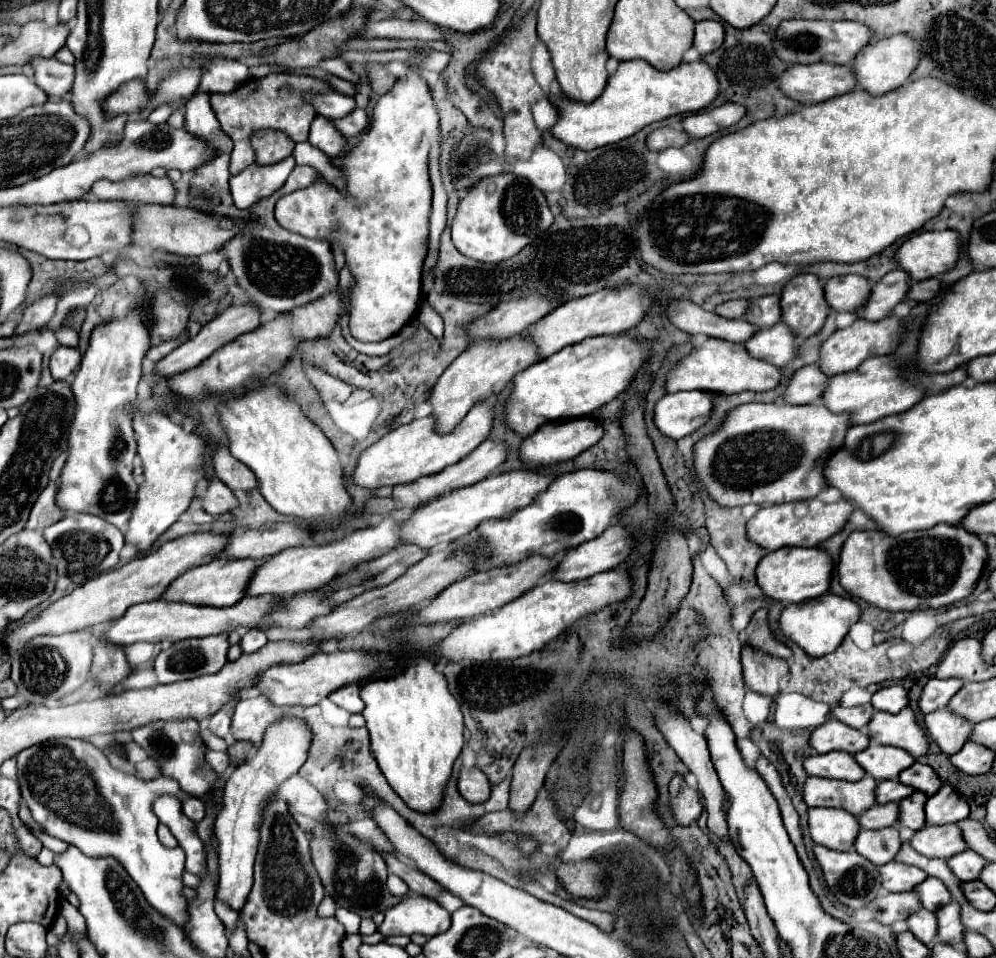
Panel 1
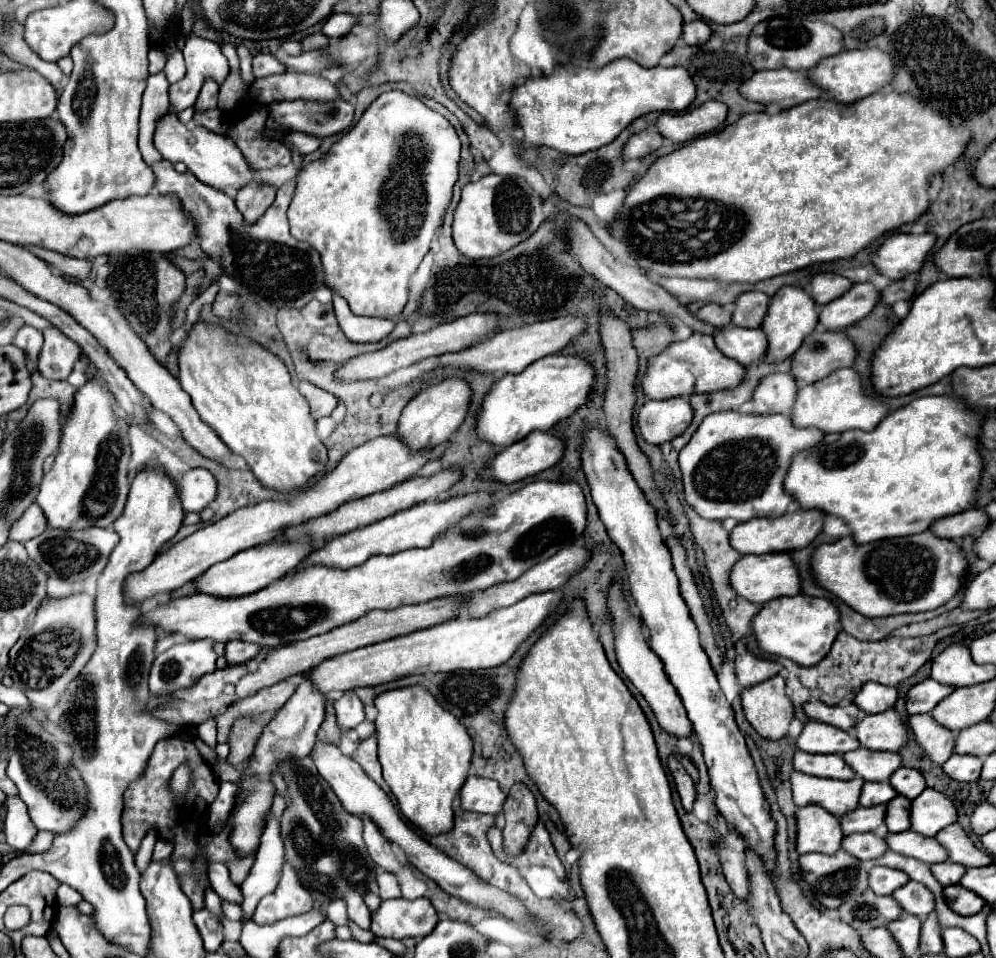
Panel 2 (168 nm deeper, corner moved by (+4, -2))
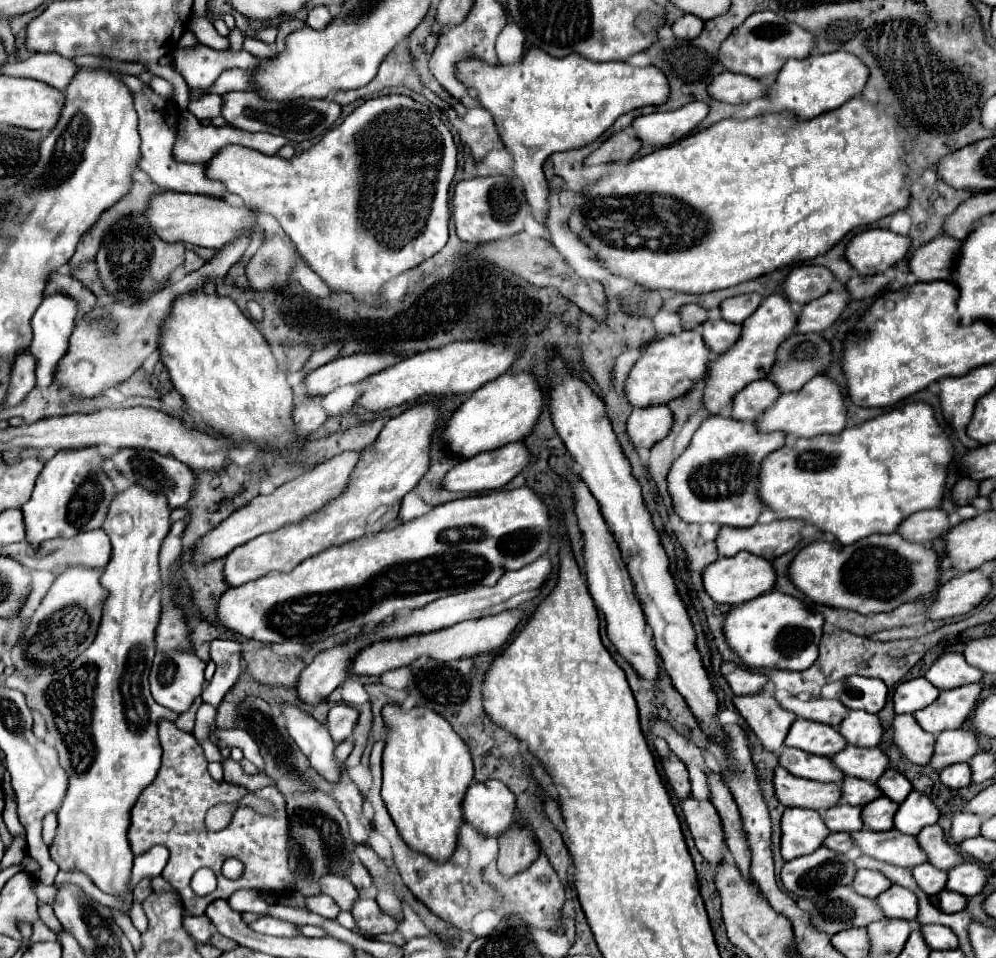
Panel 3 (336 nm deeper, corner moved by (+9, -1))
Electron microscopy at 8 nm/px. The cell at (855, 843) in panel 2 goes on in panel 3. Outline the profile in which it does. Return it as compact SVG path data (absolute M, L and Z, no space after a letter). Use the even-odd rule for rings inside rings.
M835 832L835 834L829 834L829 838L825 838L823 846L845 854L845 852L849 852L853 848L853 838L849 834L845 834L845 832Z

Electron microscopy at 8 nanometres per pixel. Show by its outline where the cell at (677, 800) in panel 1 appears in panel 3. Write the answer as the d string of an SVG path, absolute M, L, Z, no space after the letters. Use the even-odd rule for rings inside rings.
M657 738L655 740L655 748L657 748L657 754L661 758L661 764L663 764L663 772L669 780L669 784L673 786L675 794L679 796L679 800L685 800L691 796L691 788L689 788L689 776L687 776L687 768L685 764L679 760L677 754L673 754L667 746L667 742L663 738Z

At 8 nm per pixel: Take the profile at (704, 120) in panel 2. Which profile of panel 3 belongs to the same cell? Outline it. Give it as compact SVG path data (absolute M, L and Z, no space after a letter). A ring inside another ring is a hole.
M689 102L673 112L653 112L639 116L633 120L633 128L641 142L653 146L669 146L691 134L691 130L695 130L707 114L709 106L705 102Z

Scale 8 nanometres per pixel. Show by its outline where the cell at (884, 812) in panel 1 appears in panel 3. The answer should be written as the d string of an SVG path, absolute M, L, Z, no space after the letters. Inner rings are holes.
M837 804L833 808L827 808L821 812L827 828L831 832L857 832L863 830L863 818L861 818L861 806L849 806L849 804Z

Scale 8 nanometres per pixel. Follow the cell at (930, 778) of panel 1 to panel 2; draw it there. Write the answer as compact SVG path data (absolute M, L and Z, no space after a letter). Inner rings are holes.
M908 767L896 769L890 777L890 785L896 789L898 795L910 801L916 799L926 789L926 781L922 779L922 775L918 775L918 771L910 771Z

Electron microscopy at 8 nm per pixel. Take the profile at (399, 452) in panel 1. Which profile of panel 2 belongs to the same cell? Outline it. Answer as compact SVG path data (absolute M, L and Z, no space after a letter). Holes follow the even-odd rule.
M396 435L376 437L364 445L348 451L336 469L332 469L330 473L324 473L316 481L316 485L300 491L296 497L282 499L282 501L260 501L256 505L242 507L242 509L226 515L224 519L198 529L196 533L192 533L184 541L176 543L166 553L158 555L150 567L146 567L140 573L130 575L124 583L124 597L126 597L126 601L140 605L160 591L170 593L170 591L194 581L198 575L206 573L208 567L212 567L214 563L226 561L232 555L236 555L238 551L244 551L244 549L250 549L250 547L256 547L256 545L282 537L288 527L294 527L294 525L306 523L314 517L326 515L348 501L362 499L366 495L394 487L394 483L400 483L400 481L416 475L418 469L422 469L430 461L432 453L434 453L432 449L422 449L418 453L410 453L410 449Z

